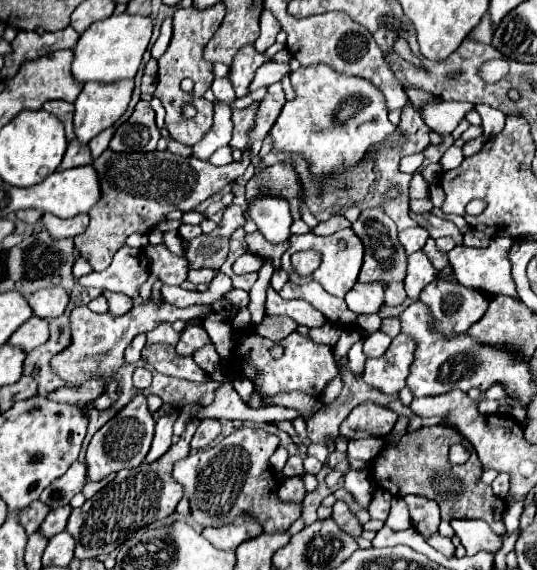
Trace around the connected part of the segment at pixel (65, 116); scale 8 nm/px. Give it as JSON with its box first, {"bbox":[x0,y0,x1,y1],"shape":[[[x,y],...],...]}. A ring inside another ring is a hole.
{"bbox":[43,100,73,142],"shape":[[[51,100],[51,102],[43,104],[43,110],[55,114],[63,122],[65,136],[71,142],[73,140],[73,126],[71,126],[73,124],[73,106],[69,102],[63,102],[63,100]]]}

